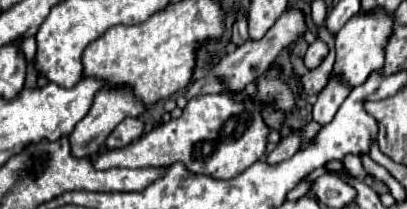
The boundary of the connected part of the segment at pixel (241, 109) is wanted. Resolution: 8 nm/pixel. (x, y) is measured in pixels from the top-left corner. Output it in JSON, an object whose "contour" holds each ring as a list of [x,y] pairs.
{"contour":[[[205,94],[189,100],[181,118],[169,120],[169,124],[159,124],[125,148],[115,148],[99,154],[97,158],[93,158],[93,166],[97,170],[109,170],[117,166],[165,168],[181,162],[193,174],[205,174],[217,180],[231,180],[263,156],[267,134],[269,128],[253,102],[241,104],[231,100],[227,94]]]}

